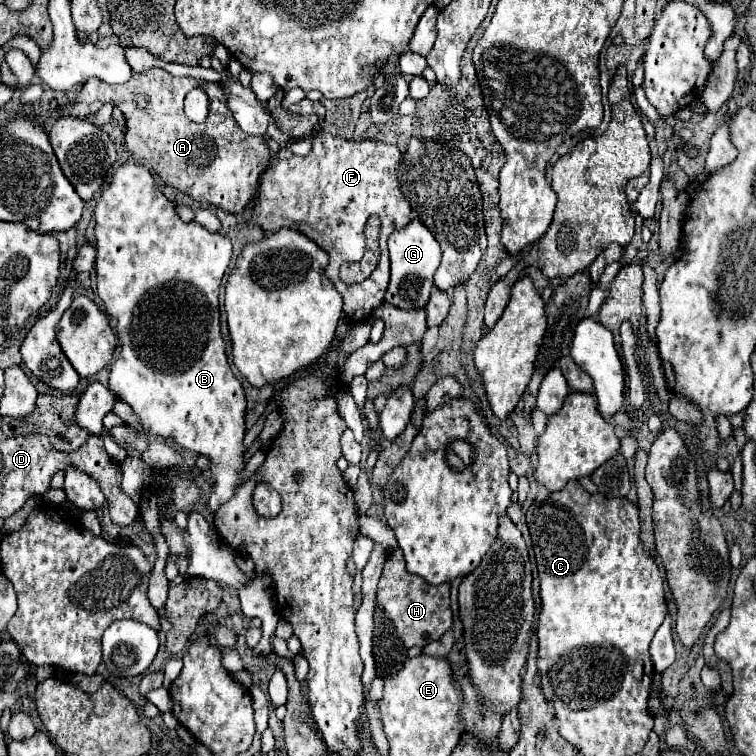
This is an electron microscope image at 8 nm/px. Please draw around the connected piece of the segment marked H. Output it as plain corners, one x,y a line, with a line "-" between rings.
395,549
383,567
379,579
377,601
383,605
383,611
395,621
399,637
407,647
425,647
431,641
441,639
453,625
453,611
449,605
449,585
429,585
421,577
411,575
405,569
405,559
399,549

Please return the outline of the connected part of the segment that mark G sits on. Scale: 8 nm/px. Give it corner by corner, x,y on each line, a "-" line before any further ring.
415,217
403,229
397,229
389,241
389,257
391,257
391,279
385,293
385,303
403,309
415,311
425,309
429,303
429,295
433,289
433,275
441,263
441,249
429,229

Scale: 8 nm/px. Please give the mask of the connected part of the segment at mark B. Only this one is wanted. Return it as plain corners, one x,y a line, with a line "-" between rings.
125,163
115,171
111,185
97,201
95,221
97,293
107,313
117,317
117,337
121,341
121,353
109,371
109,389
117,399
131,405
147,433
161,439
171,437
183,449
209,457
214,484
207,507
215,513
231,499
243,471
245,393
225,357
217,303
219,285
233,253
231,241
197,223
183,223
175,213
175,203
157,189
151,173
133,163

